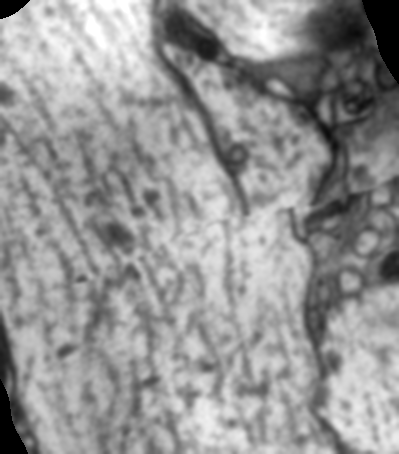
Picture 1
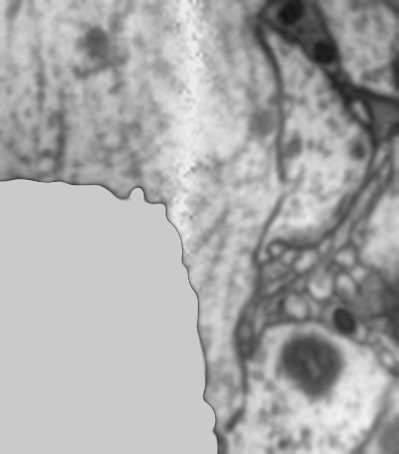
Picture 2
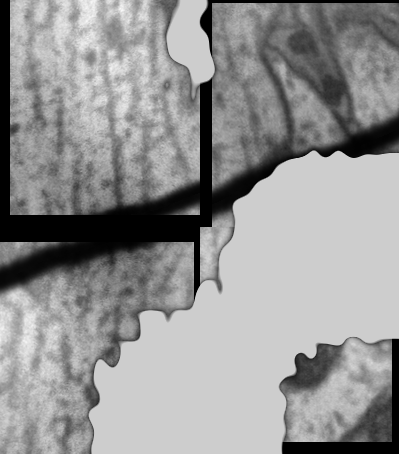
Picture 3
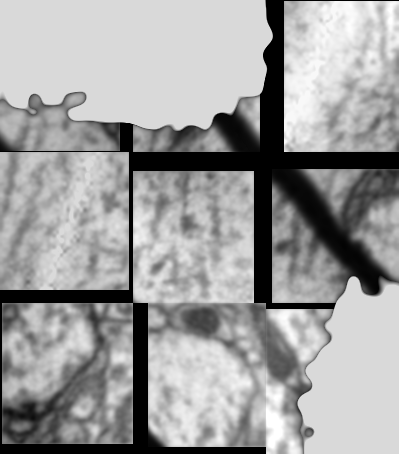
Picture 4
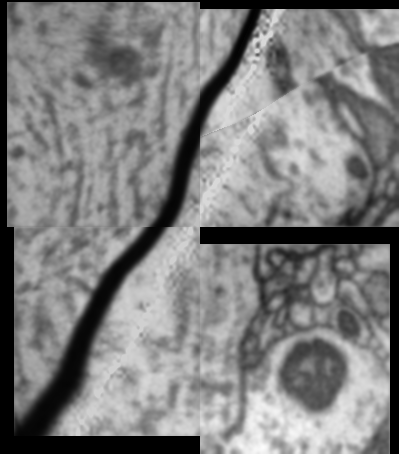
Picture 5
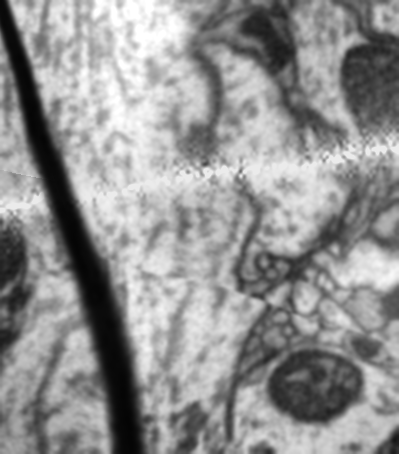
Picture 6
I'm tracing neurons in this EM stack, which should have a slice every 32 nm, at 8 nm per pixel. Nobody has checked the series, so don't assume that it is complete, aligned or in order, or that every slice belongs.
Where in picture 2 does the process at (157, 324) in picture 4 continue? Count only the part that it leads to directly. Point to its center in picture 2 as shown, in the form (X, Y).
(295, 306)

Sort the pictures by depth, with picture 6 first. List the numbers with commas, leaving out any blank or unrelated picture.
6, 3, 5, 2, 1, 4

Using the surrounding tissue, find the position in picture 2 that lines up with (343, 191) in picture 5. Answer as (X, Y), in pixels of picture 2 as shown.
(341, 176)

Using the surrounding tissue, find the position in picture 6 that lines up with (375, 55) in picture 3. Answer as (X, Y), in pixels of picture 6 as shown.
(321, 15)

